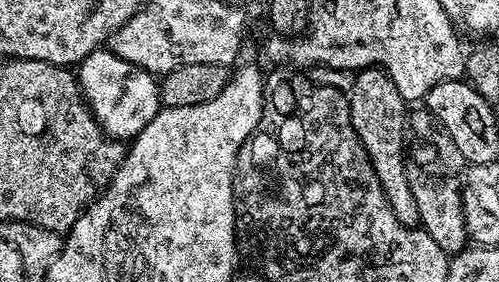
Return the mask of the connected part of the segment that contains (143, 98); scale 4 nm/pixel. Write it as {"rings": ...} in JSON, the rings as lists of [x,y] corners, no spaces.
{"rings":[[[100,48],[85,56],[78,63],[77,77],[79,87],[83,89],[83,99],[109,138],[134,140],[161,109],[156,75],[141,69],[137,64],[129,64],[129,60],[121,60],[121,56],[109,48]]]}

